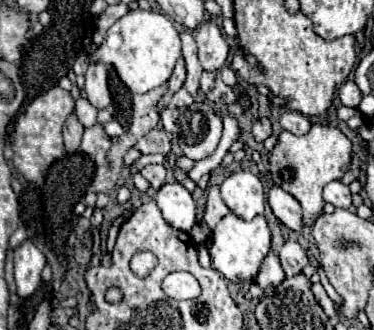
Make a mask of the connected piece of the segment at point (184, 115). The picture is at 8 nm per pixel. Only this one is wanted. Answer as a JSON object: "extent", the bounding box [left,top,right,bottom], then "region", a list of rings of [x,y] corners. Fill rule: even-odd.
{"extent":[161,102,223,160],"region":[[[193,102],[185,108],[165,108],[161,122],[167,134],[173,134],[181,152],[191,160],[207,158],[215,152],[223,122],[221,116],[205,102]]]}

